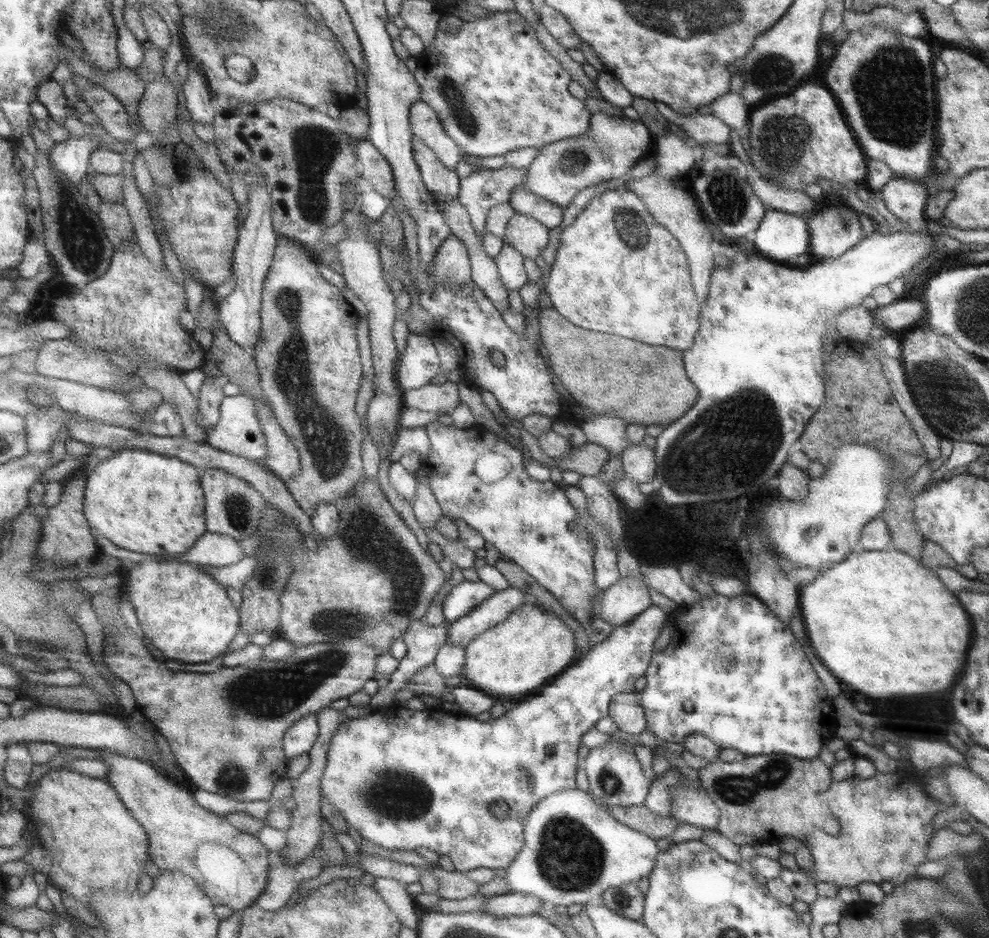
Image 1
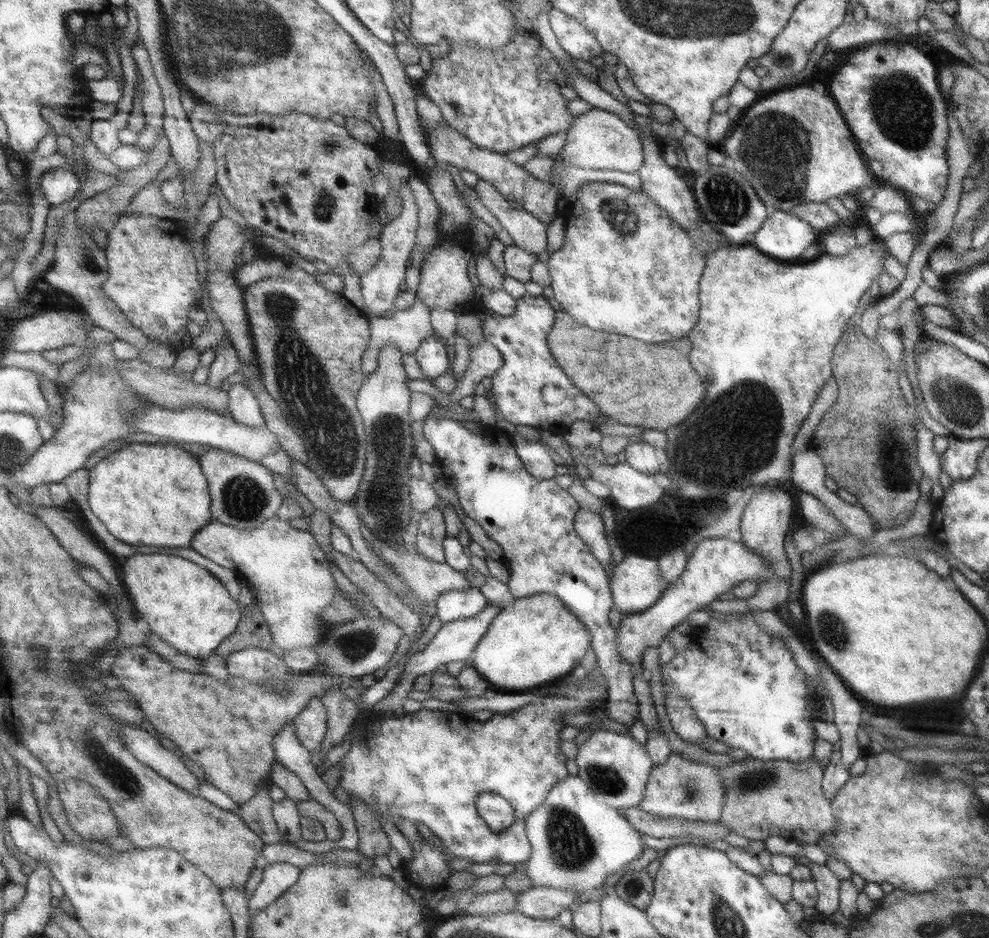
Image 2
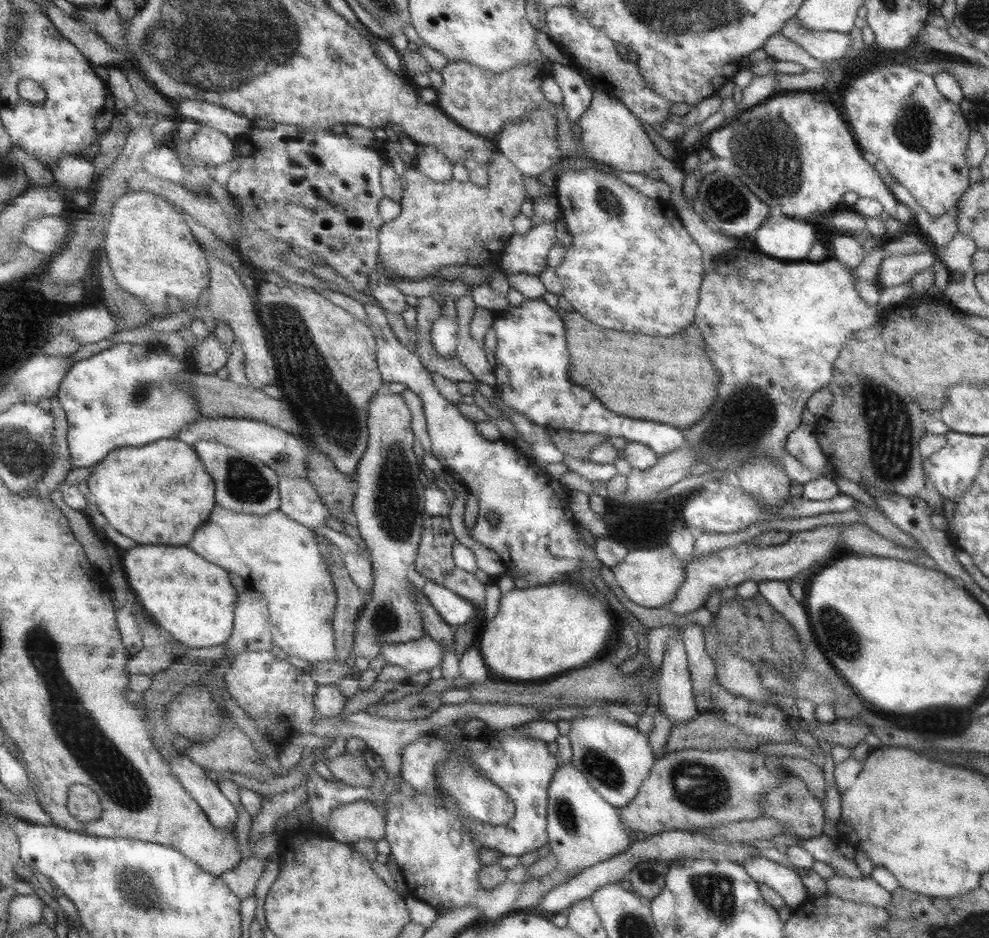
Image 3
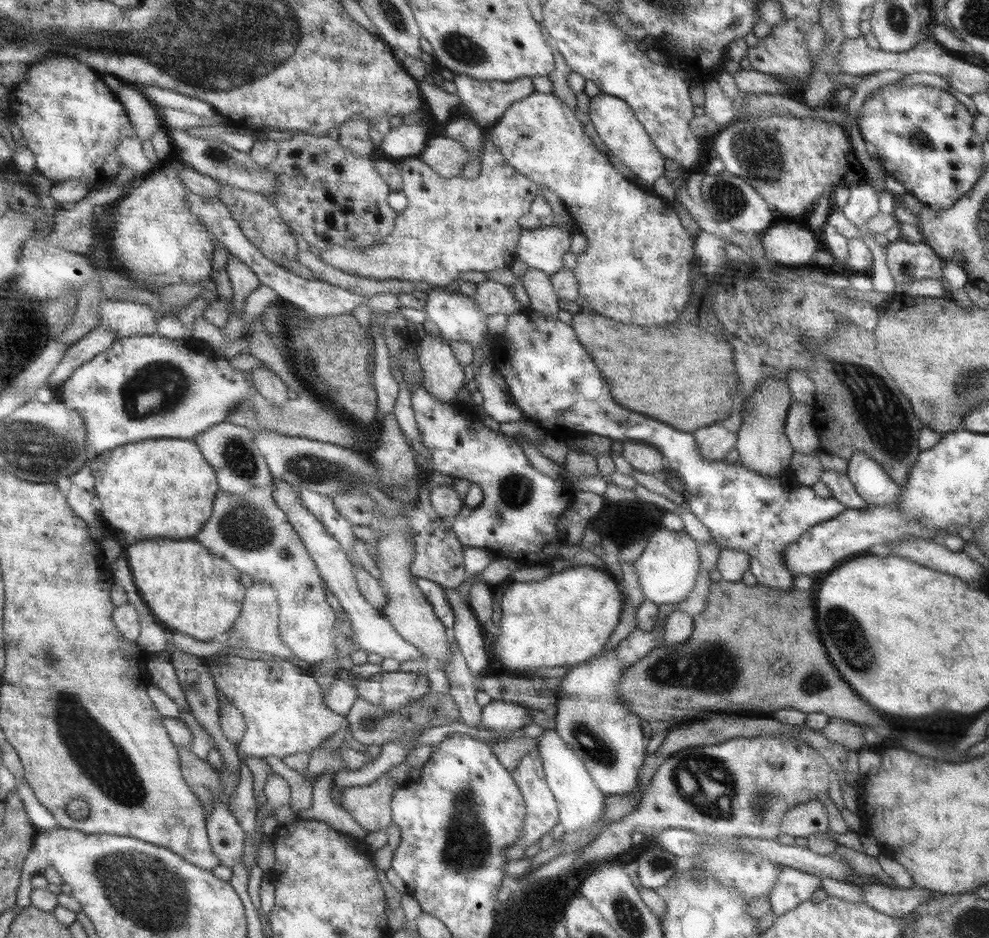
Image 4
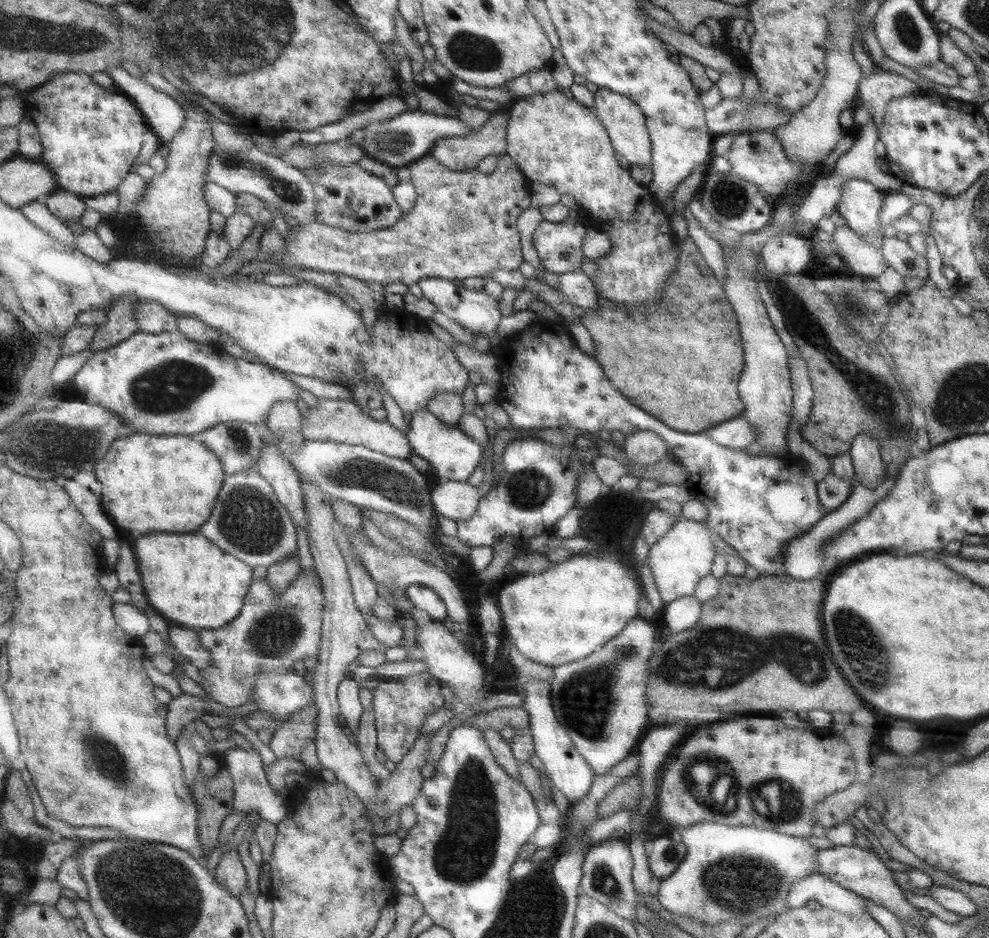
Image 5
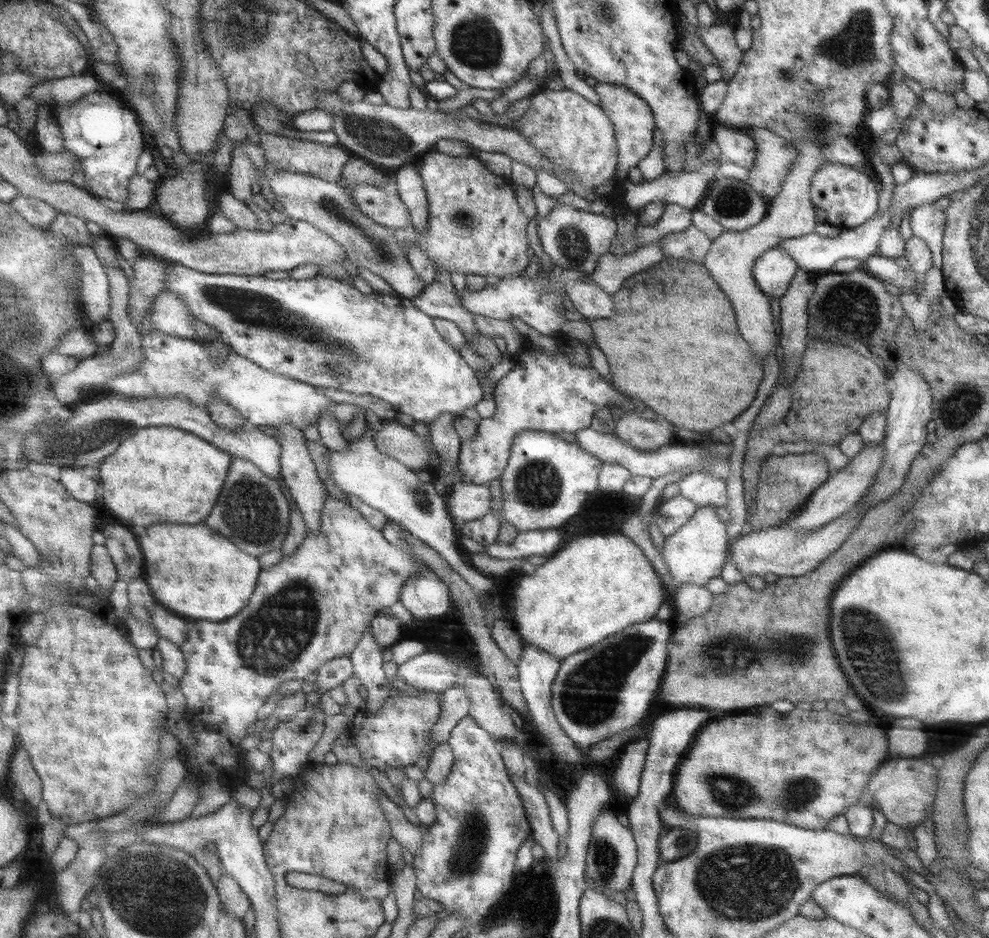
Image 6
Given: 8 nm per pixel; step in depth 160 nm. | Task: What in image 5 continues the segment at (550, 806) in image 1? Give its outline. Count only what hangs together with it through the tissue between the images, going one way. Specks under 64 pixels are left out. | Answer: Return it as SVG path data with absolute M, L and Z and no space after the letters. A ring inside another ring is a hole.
M528 680L526 684L522 684L522 688L525 700L523 707L529 714L528 730L533 736L535 754L541 758L548 774L550 774L551 782L566 796L570 806L574 806L588 794L592 782L596 779L594 769L578 752L570 735L558 722L551 699L550 683L546 680Z

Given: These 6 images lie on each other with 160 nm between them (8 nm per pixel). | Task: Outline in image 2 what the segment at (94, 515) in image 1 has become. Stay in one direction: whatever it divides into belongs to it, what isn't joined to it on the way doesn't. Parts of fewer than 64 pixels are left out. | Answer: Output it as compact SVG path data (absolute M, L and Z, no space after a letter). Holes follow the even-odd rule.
M131 443L128 448L120 448L102 459L100 463L90 470L90 506L93 512L106 522L106 526L116 534L120 540L128 544L148 544L148 546L172 546L173 548L190 548L194 542L194 536L215 518L213 513L213 494L211 491L211 480L204 470L201 460L193 455L192 451L186 450L179 443ZM136 554L121 562L124 582L141 619L154 628L152 632L164 637L172 646L186 654L205 658L220 652L220 648L240 628L243 620L244 607L222 580L206 566L196 564L184 556L176 554Z

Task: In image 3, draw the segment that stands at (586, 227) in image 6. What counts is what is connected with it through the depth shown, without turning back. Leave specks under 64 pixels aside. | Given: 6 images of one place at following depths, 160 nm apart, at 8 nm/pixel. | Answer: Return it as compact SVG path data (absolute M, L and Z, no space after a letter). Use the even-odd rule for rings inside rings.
M558 219L551 223L541 222L539 225L534 225L524 234L515 233L512 235L503 251L503 256L498 260L500 268L506 273L528 273L534 276L539 276L541 272L547 270L549 268L548 253L557 243L555 223Z

